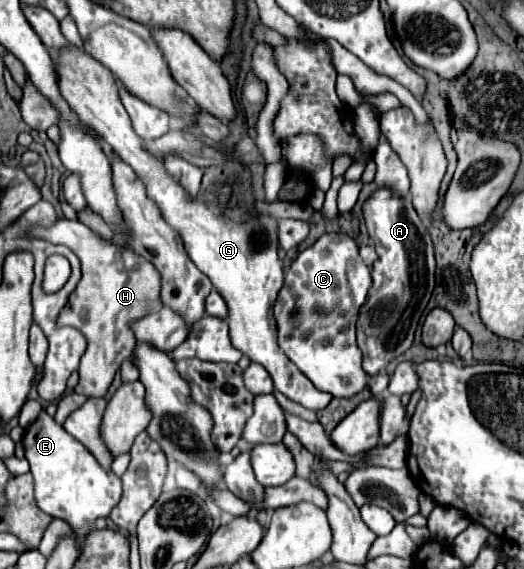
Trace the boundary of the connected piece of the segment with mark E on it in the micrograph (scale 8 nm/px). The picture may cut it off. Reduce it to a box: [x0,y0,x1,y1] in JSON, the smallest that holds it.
[23,410,121,550]

